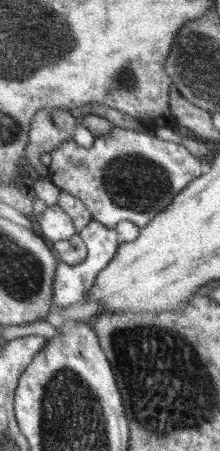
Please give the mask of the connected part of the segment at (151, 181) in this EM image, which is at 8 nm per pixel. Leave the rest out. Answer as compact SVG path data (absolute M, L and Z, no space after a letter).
M114 127L111 134L95 138L90 148L85 148L73 138L65 140L51 152L51 163L44 169L47 178L60 190L81 199L92 214L92 220L100 221L109 228L116 228L121 220L131 220L140 229L152 222L157 214L167 208L172 200L203 175L203 160L195 157L185 146L175 142L161 140L150 132L135 132L132 129Z

